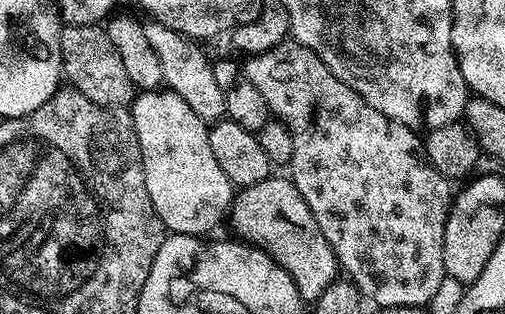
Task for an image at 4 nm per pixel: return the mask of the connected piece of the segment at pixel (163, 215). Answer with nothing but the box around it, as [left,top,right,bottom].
[130,88,234,235]

